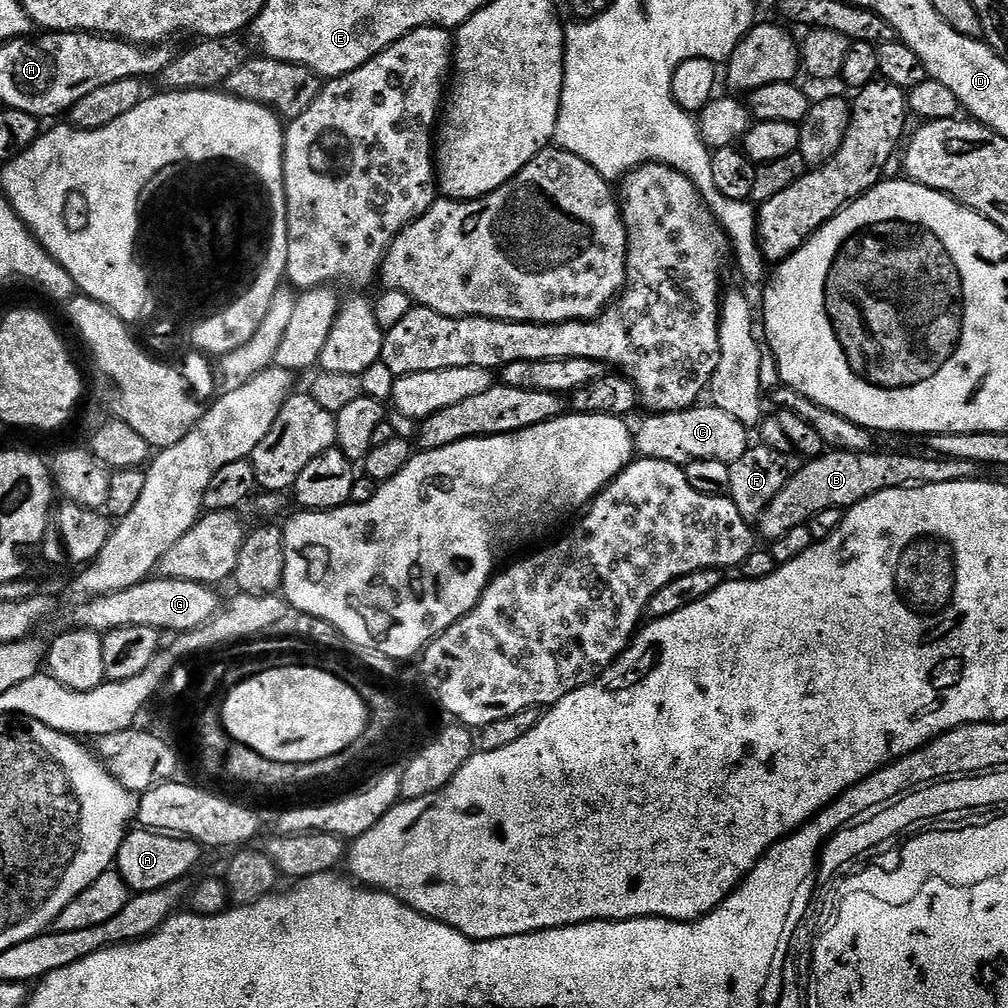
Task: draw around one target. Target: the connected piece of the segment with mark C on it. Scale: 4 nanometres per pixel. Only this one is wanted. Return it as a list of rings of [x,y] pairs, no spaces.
[[[715,406],[704,407],[687,408],[684,412],[662,412],[649,415],[647,417],[649,420],[641,426],[640,432],[638,428],[634,436],[639,455],[650,460],[661,460],[681,466],[687,465],[689,460],[717,460],[732,465],[735,460],[742,458],[742,454],[746,454],[746,450],[750,447],[749,429],[745,428],[742,422],[738,422],[738,418],[730,418],[726,410]]]

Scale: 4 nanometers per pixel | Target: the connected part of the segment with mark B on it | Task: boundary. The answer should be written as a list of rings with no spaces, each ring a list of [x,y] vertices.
[[[828,450],[823,456],[809,459],[805,463],[808,464],[805,468],[797,467],[792,473],[792,479],[782,490],[782,494],[778,494],[778,498],[760,517],[758,521],[759,535],[761,532],[768,542],[781,540],[798,526],[809,525],[823,511],[835,508],[855,509],[857,504],[882,490],[921,488],[942,482],[974,480],[978,476],[978,466],[969,460],[949,460],[935,454],[911,456],[908,452],[880,451],[842,452]]]

